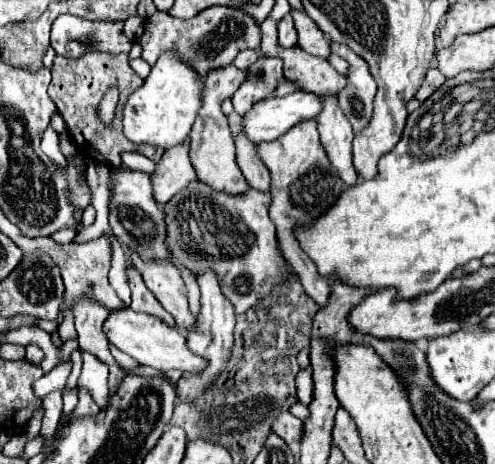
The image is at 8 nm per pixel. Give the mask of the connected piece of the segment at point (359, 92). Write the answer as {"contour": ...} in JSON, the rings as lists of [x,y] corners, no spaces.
{"contour":[[[331,41],[331,53],[343,57],[349,63],[347,85],[339,93],[339,105],[345,111],[345,115],[349,117],[349,121],[353,125],[353,131],[359,133],[361,129],[367,127],[367,123],[371,119],[373,97],[375,97],[375,91],[377,91],[377,83],[369,75],[367,63],[359,55],[355,55],[349,47]]]}

